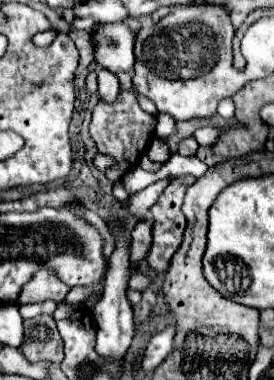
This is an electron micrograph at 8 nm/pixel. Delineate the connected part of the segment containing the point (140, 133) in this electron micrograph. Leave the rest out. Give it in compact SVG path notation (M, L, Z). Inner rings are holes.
M121 89L121 93L119 93L115 103L111 103L111 105L97 103L95 105L93 117L91 117L91 123L89 123L89 135L91 135L91 139L95 141L95 145L97 145L97 149L101 153L107 153L107 155L117 159L117 167L107 171L107 179L109 181L121 179L125 175L125 171L129 169L129 165L137 163L137 157L141 153L145 153L147 143L153 137L155 123L157 123L157 119L153 115L145 113L139 107L137 97L133 93L129 93L129 91L123 91L123 89Z

